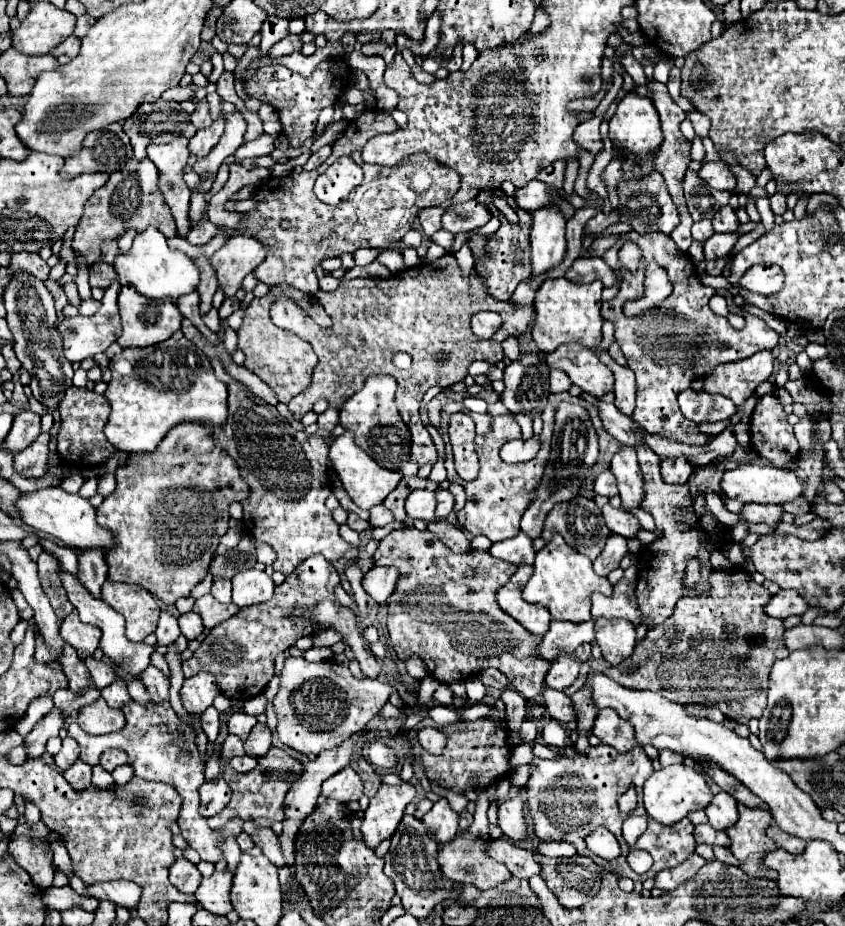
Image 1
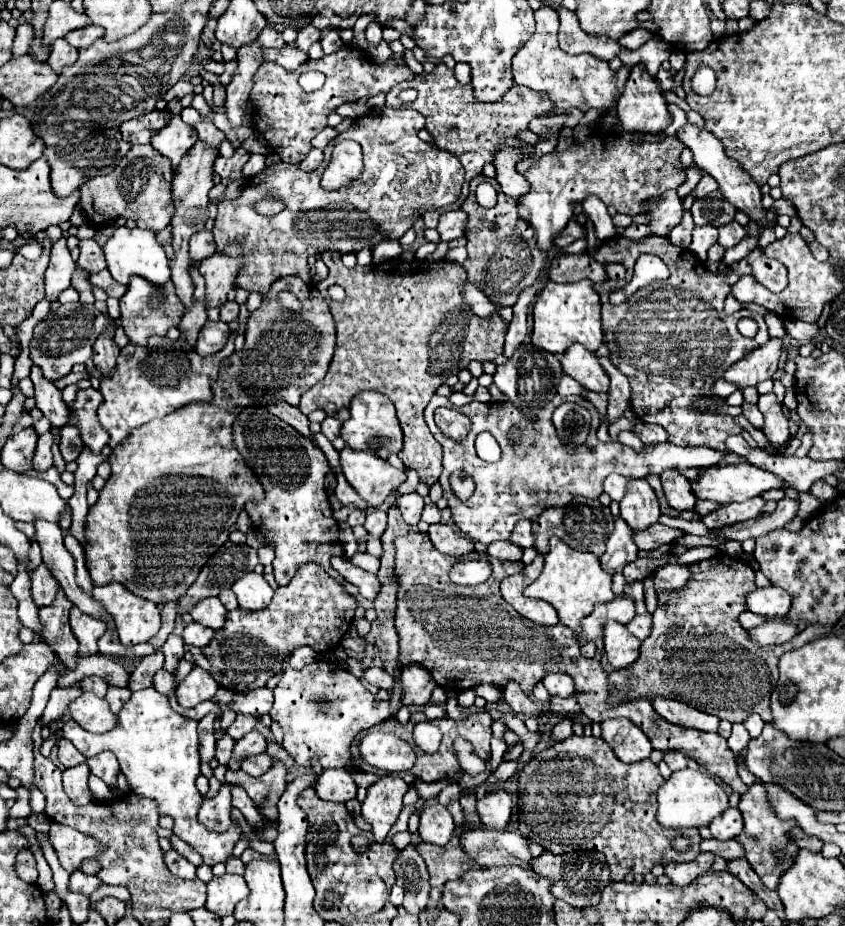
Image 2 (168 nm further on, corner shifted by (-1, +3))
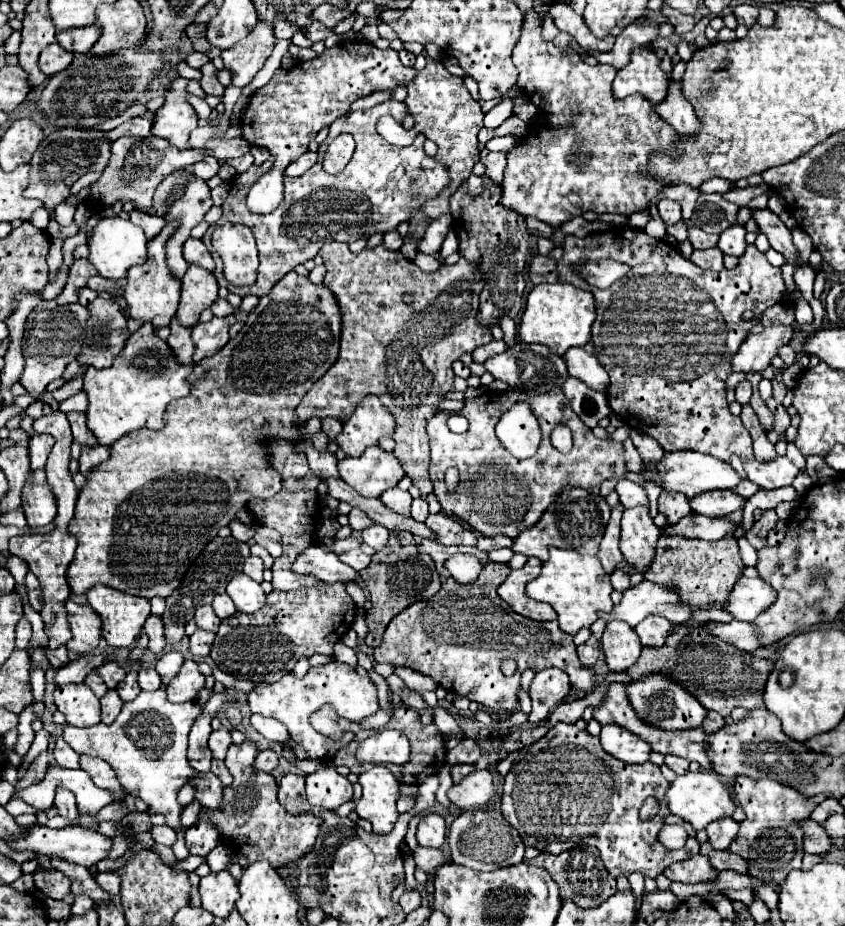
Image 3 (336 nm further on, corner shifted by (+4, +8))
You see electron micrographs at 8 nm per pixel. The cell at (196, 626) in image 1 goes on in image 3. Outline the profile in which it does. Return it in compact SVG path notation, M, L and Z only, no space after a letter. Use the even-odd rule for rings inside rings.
M196 629L194 635L190 635L190 651L198 657L206 657L210 653L210 645L214 641L214 633Z

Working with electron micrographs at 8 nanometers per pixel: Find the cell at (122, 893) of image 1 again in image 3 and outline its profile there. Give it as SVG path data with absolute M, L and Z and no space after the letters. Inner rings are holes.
M40 869L34 873L34 883L52 899L64 899L70 893L70 879L66 879L60 871Z

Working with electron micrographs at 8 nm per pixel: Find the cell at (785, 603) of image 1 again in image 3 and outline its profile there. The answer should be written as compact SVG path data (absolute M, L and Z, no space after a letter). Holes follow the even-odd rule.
M740 577L724 609L730 611L734 619L754 621L762 611L766 611L766 607L770 607L770 603L774 603L774 599L776 599L776 591L770 589L768 583L762 581L760 577L756 579Z

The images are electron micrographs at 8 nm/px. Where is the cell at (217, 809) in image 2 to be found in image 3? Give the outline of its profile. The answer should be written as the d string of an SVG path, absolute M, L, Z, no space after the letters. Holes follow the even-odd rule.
M200 819L186 829L186 847L192 855L208 855L220 841L218 827L210 819Z

